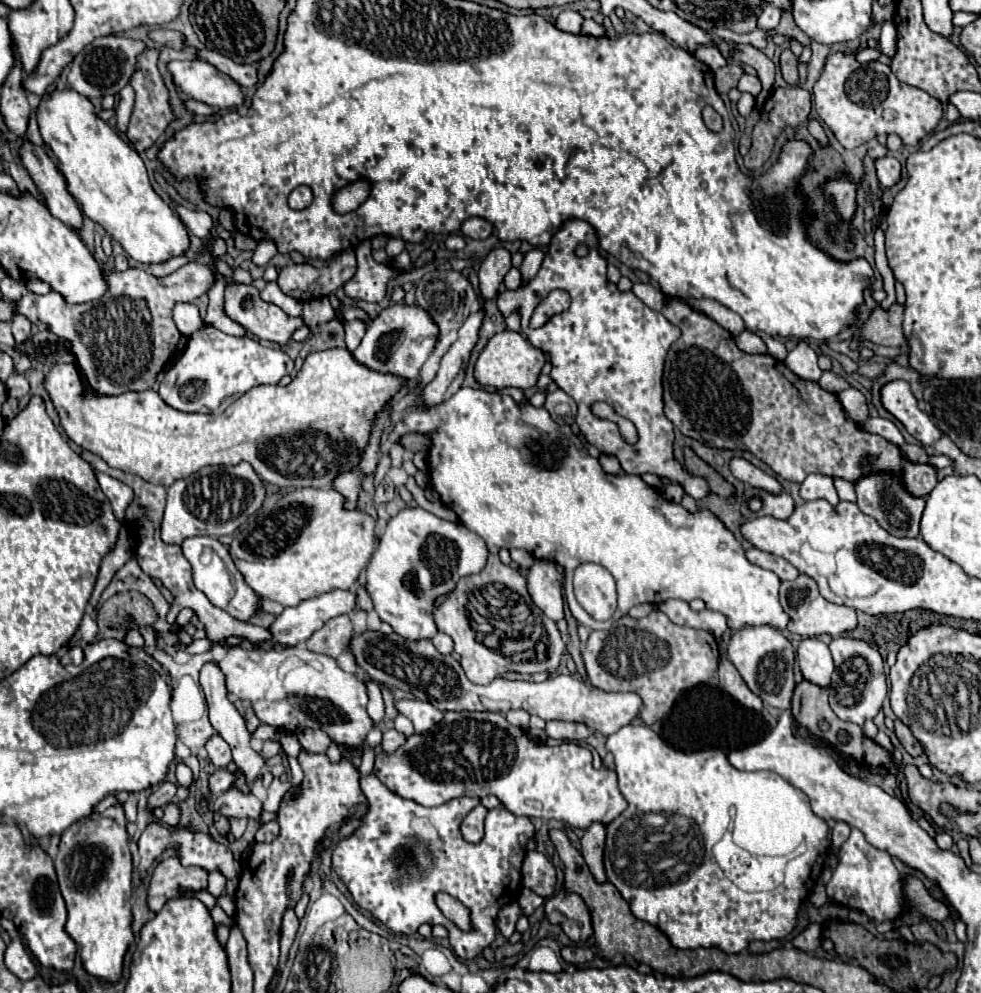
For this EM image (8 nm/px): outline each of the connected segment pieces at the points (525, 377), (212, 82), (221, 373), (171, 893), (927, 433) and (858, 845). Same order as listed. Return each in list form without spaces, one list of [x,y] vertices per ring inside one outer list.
[[[505,330],[505,332],[495,334],[487,342],[485,350],[479,354],[479,360],[475,364],[475,378],[481,386],[491,386],[497,390],[509,388],[509,386],[527,390],[537,384],[537,378],[539,378],[543,366],[545,366],[545,354],[541,350],[531,346],[527,342],[527,338],[521,336],[519,332]]]
[[[175,60],[169,64],[175,84],[193,100],[213,108],[239,108],[245,102],[241,86],[203,60]]]
[[[203,326],[191,334],[183,356],[167,370],[159,396],[183,412],[219,412],[231,398],[243,396],[259,384],[277,384],[293,370],[293,360],[275,348],[261,346],[249,336],[229,336],[213,326]]]
[[[169,856],[161,860],[147,888],[147,904],[149,910],[159,912],[163,904],[171,898],[183,898],[183,892],[201,892],[207,890],[209,872],[199,866],[183,866],[179,856]]]
[[[897,380],[885,384],[881,388],[881,398],[883,406],[895,418],[899,418],[905,424],[907,432],[915,436],[923,446],[933,446],[941,438],[941,430],[929,420],[929,416],[923,410],[919,410],[917,398],[913,396],[907,382]]]
[[[853,828],[847,842],[839,848],[839,864],[827,884],[827,896],[831,902],[865,912],[875,922],[895,920],[903,908],[903,880],[891,856],[885,850],[871,846],[863,832]]]

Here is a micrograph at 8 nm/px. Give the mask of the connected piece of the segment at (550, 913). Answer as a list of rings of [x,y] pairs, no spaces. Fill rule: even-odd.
[[[563,890],[553,894],[545,902],[545,918],[549,922],[559,924],[565,930],[565,934],[571,938],[571,942],[581,944],[593,936],[591,914],[583,898],[577,894],[565,894]]]

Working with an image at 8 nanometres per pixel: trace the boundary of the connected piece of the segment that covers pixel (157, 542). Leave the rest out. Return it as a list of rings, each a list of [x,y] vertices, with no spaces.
[[[83,450],[81,452],[81,458],[87,460],[91,464],[91,468],[95,472],[103,472],[103,474],[109,474],[111,478],[115,480],[121,480],[123,484],[127,484],[129,488],[133,488],[133,500],[129,504],[129,508],[125,510],[125,526],[129,528],[131,536],[135,538],[135,550],[133,550],[133,556],[135,560],[139,562],[139,566],[143,568],[143,572],[147,572],[149,576],[153,576],[155,580],[159,580],[173,596],[173,604],[167,612],[167,620],[169,624],[173,624],[177,612],[181,612],[183,608],[191,608],[199,620],[205,624],[205,630],[207,630],[207,638],[213,638],[213,642],[217,642],[217,638],[225,638],[225,634],[245,634],[245,638],[265,638],[265,628],[259,628],[259,626],[251,626],[247,622],[241,622],[237,618],[233,618],[231,614],[227,614],[225,610],[221,608],[215,608],[209,598],[195,588],[193,584],[193,578],[191,578],[191,566],[187,562],[187,558],[183,556],[181,552],[181,546],[179,544],[165,544],[159,536],[159,528],[161,528],[161,518],[163,518],[163,510],[165,510],[165,500],[167,500],[167,492],[163,486],[157,486],[157,484],[149,484],[145,482],[143,478],[137,478],[135,474],[127,474],[123,470],[117,470],[117,468],[111,468],[105,460],[97,458],[95,454]]]

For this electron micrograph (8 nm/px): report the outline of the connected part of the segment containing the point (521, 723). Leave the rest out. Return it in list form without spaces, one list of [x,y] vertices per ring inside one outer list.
[[[511,710],[511,712],[507,712],[507,720],[513,726],[517,726],[517,728],[523,728],[523,730],[529,728],[529,714],[525,710]]]

